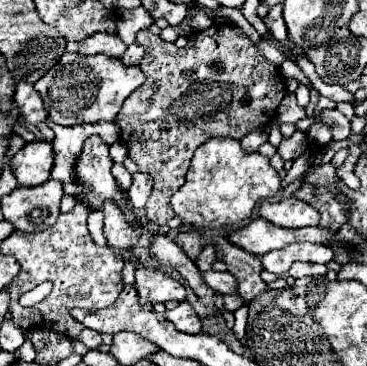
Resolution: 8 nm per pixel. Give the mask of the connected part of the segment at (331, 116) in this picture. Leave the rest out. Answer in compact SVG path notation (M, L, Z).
M325 110L321 114L321 122L323 124L331 124L333 128L333 138L339 140L347 140L351 134L351 122L339 112L339 110Z

